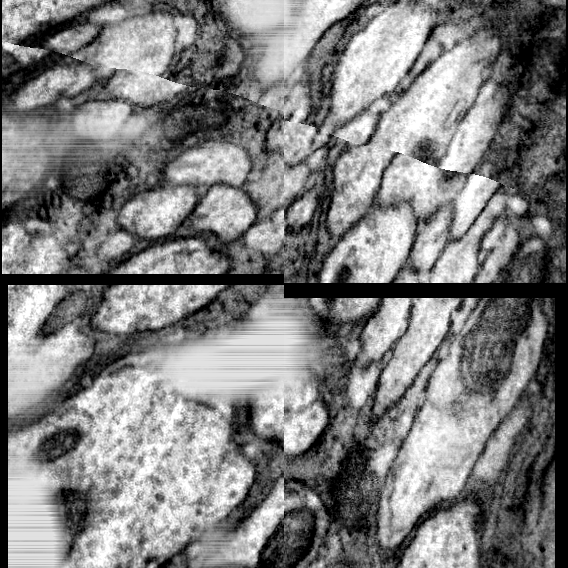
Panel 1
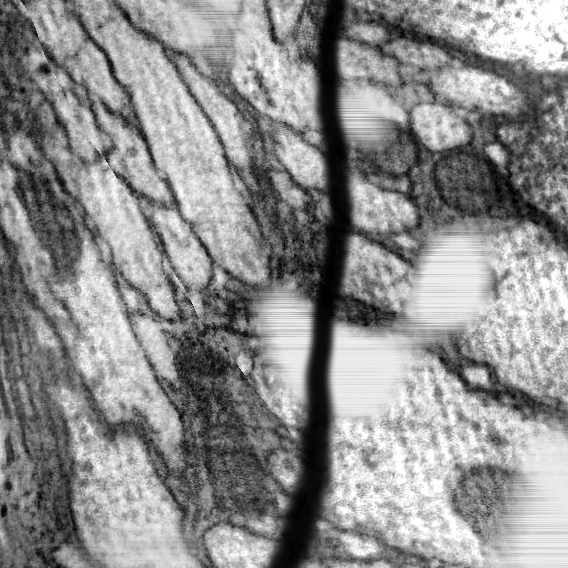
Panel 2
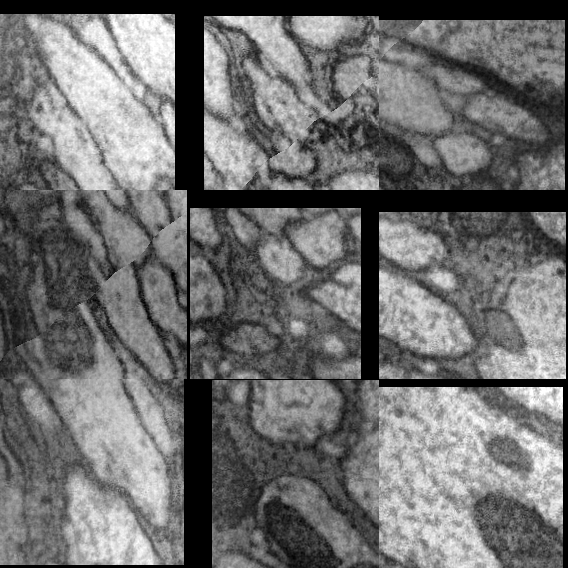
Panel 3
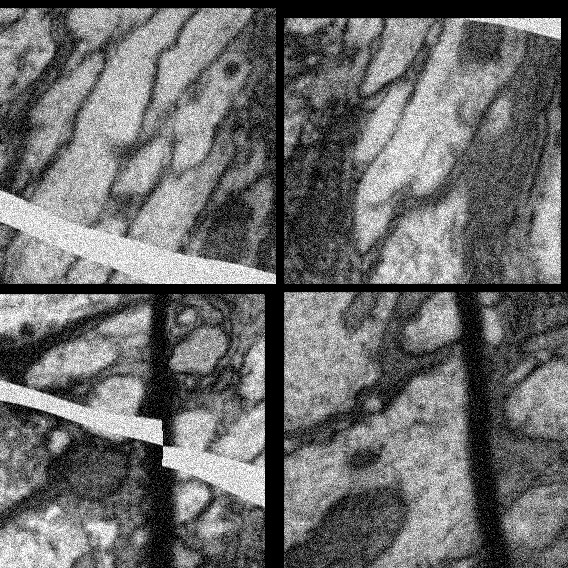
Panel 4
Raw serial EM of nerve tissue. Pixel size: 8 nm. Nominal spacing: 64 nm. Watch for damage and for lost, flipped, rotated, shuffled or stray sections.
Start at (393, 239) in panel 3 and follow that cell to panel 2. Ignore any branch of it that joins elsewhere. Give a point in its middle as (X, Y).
(371, 210)

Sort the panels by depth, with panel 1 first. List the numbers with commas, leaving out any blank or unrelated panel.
1, 3, 4, 2

